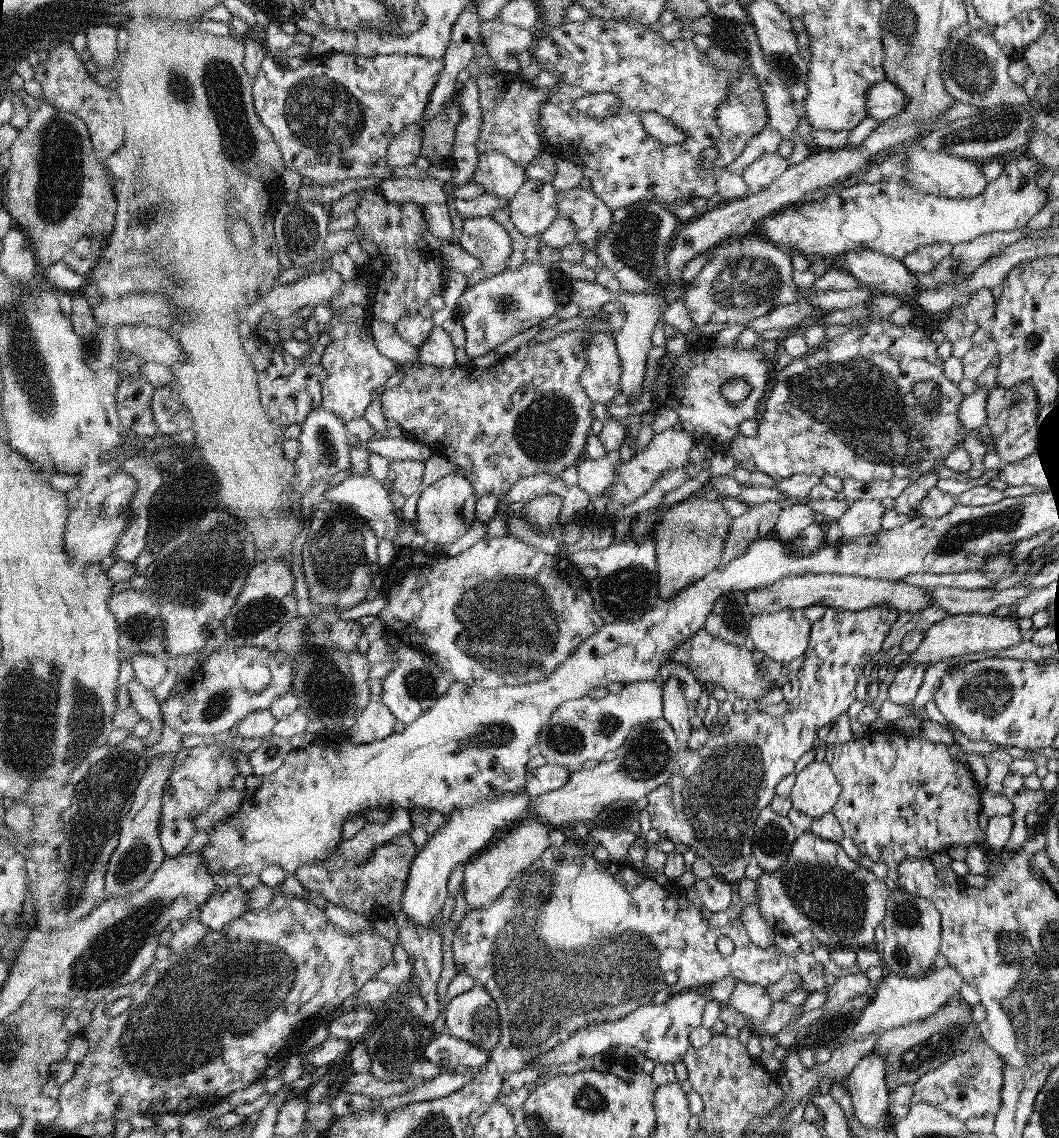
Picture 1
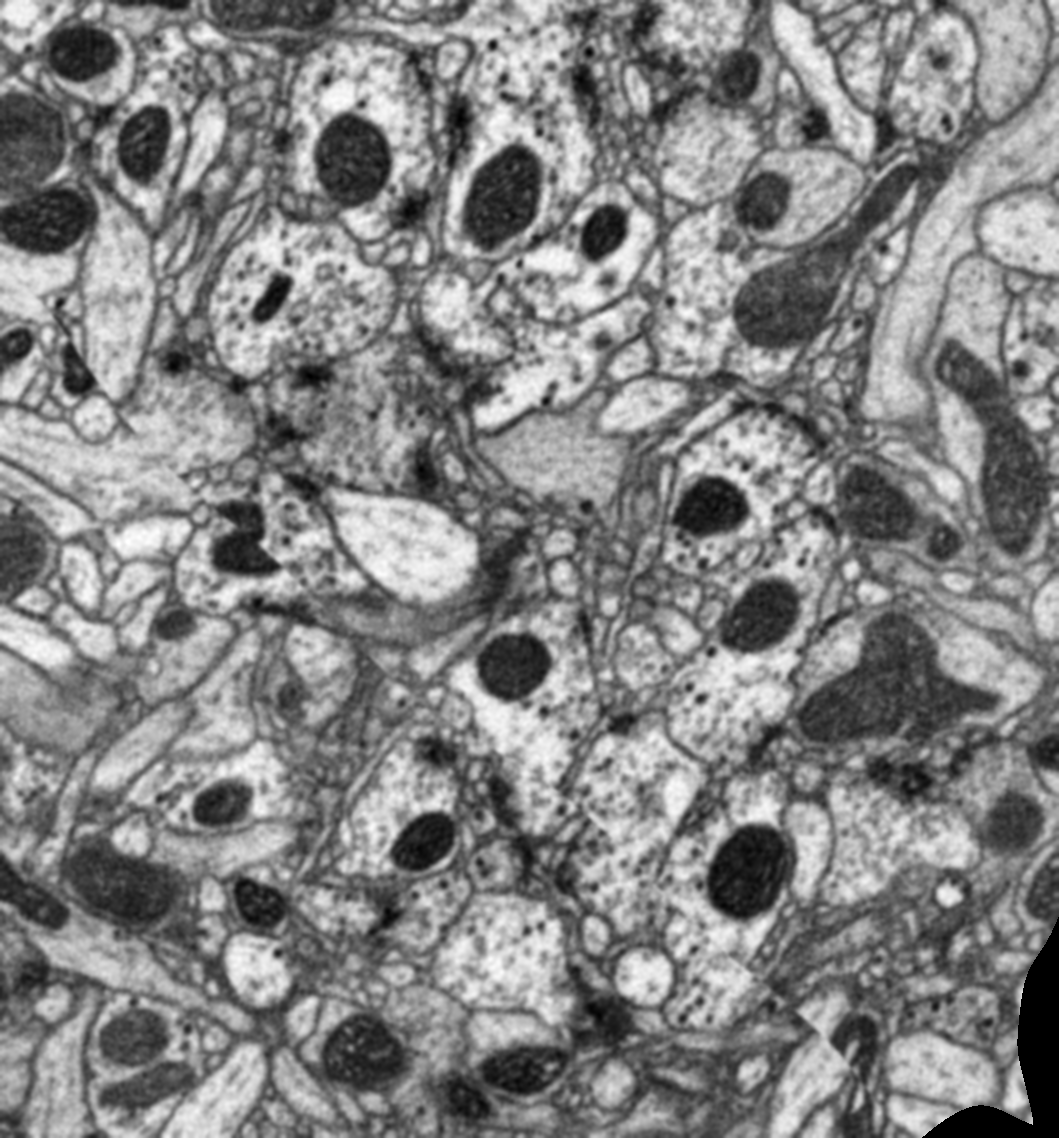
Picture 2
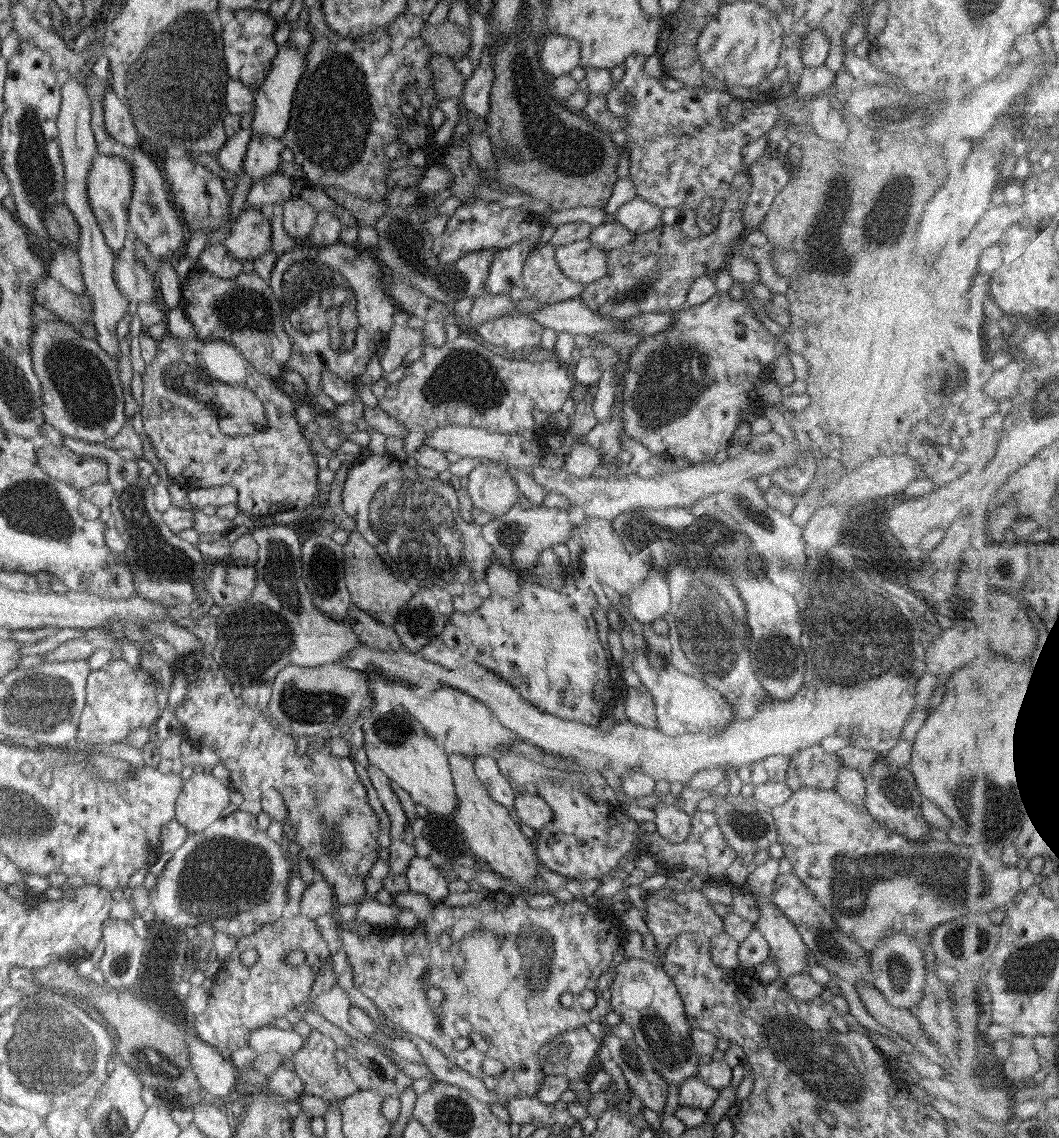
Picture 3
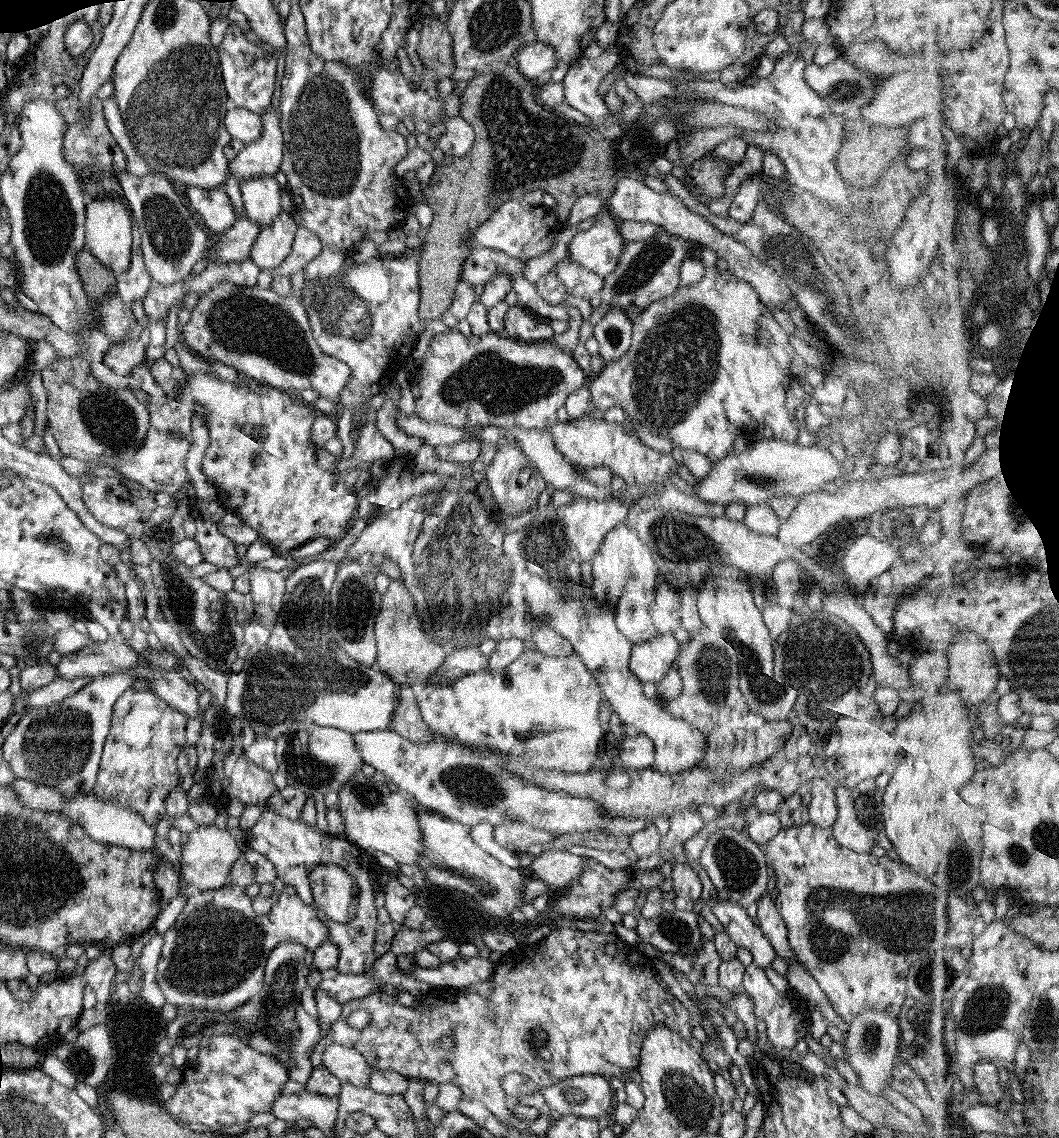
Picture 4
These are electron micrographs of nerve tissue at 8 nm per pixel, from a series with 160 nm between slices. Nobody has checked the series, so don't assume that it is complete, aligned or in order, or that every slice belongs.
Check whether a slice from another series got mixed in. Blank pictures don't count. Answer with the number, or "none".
2

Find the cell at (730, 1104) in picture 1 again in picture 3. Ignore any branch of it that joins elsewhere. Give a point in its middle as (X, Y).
(316, 1065)

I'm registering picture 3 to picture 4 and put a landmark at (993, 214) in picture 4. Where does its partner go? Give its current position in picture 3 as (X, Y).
(1004, 232)

